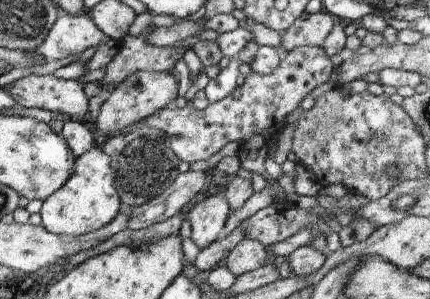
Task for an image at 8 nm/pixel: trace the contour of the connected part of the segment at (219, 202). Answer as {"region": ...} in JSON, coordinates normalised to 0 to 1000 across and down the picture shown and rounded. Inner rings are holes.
{"region":[[[523,632],[516,645],[486,656],[481,669],[447,679],[433,736],[444,742],[444,803],[463,836],[512,803],[521,776],[523,742],[533,729],[533,682],[523,662]]]}

